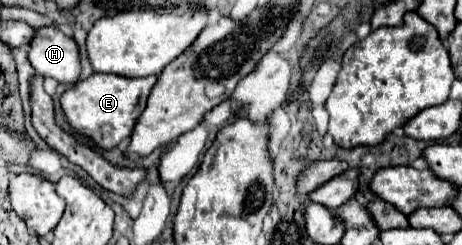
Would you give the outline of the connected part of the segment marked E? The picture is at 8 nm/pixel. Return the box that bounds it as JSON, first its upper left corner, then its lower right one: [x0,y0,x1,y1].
[60,74,156,150]

